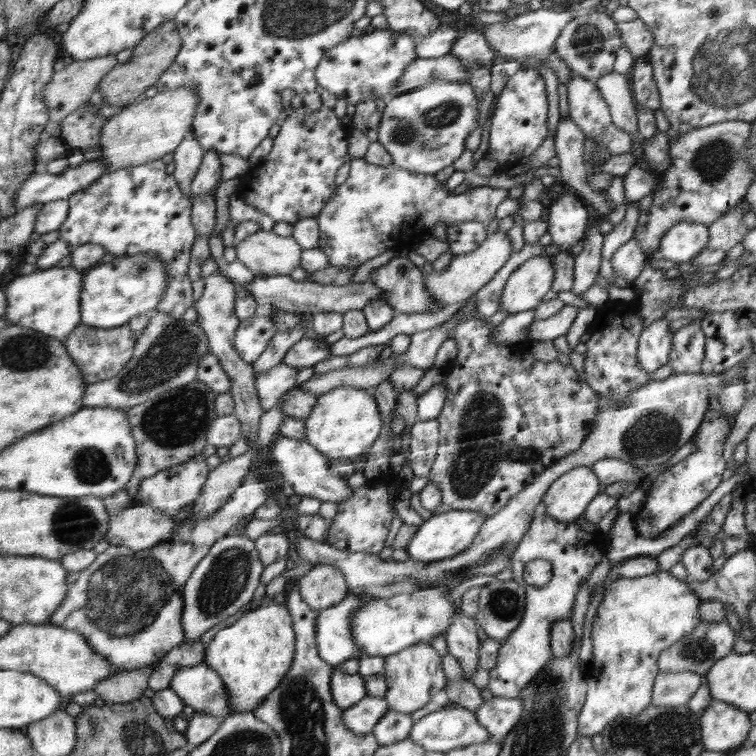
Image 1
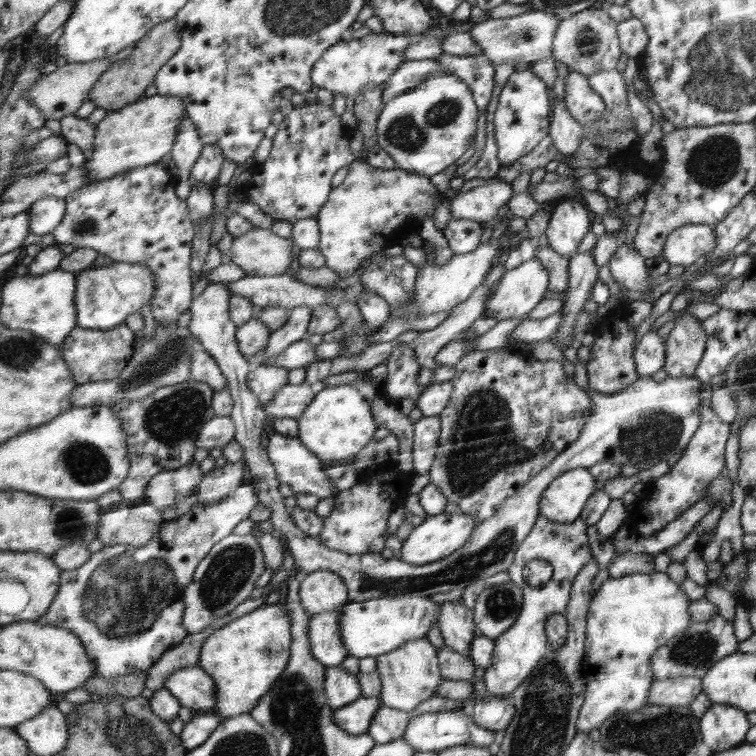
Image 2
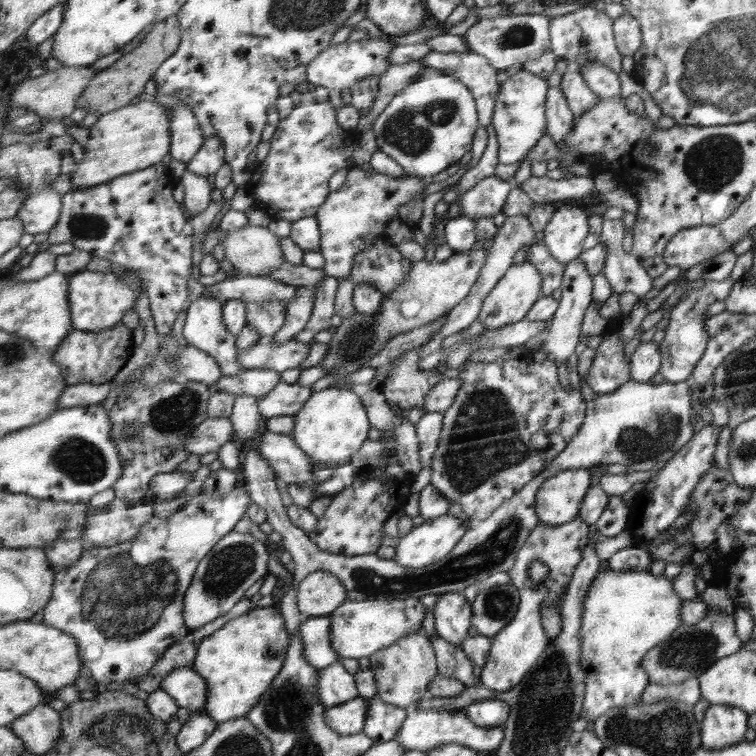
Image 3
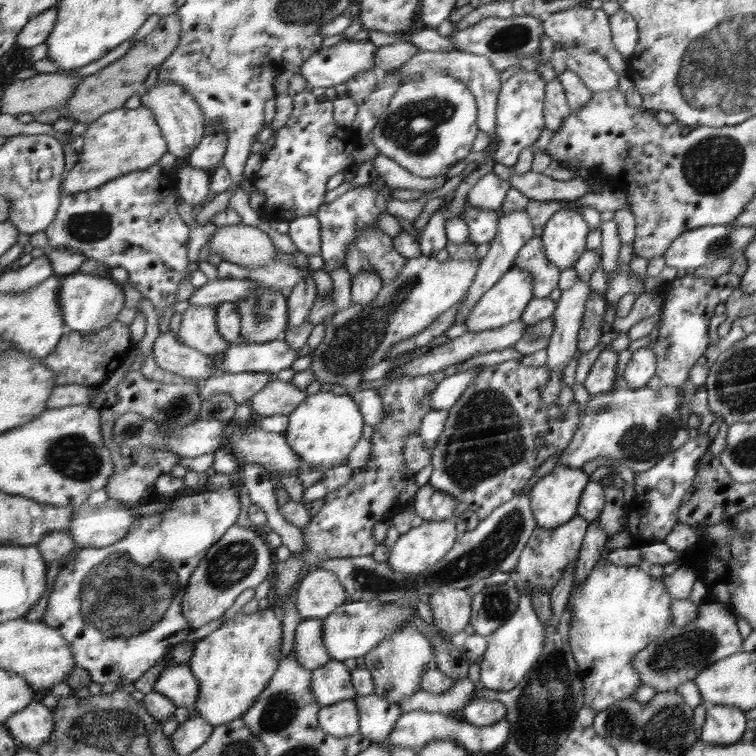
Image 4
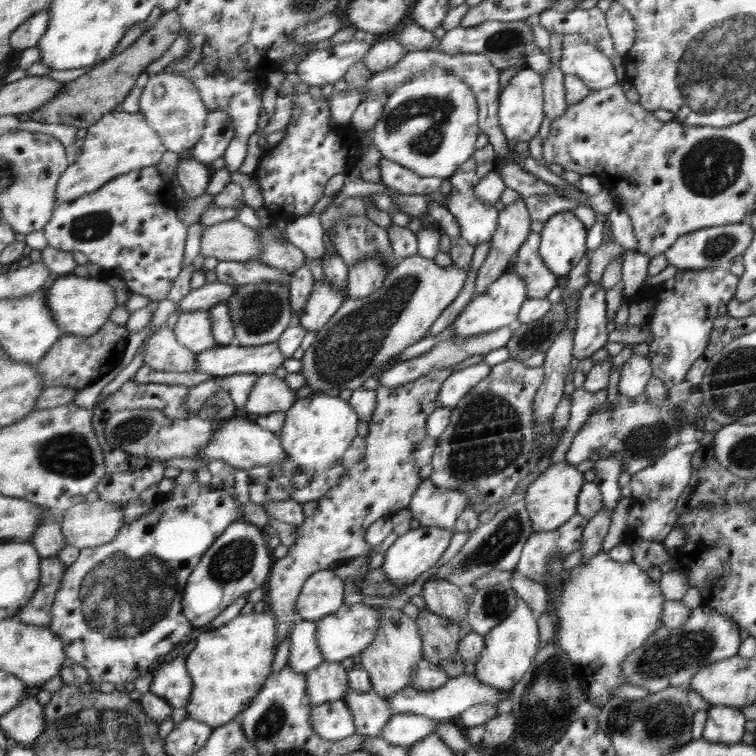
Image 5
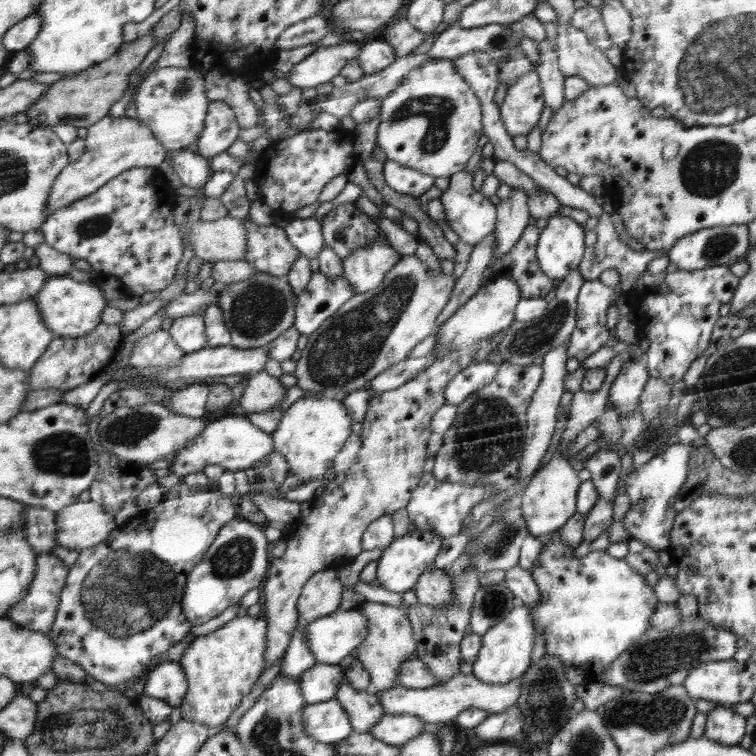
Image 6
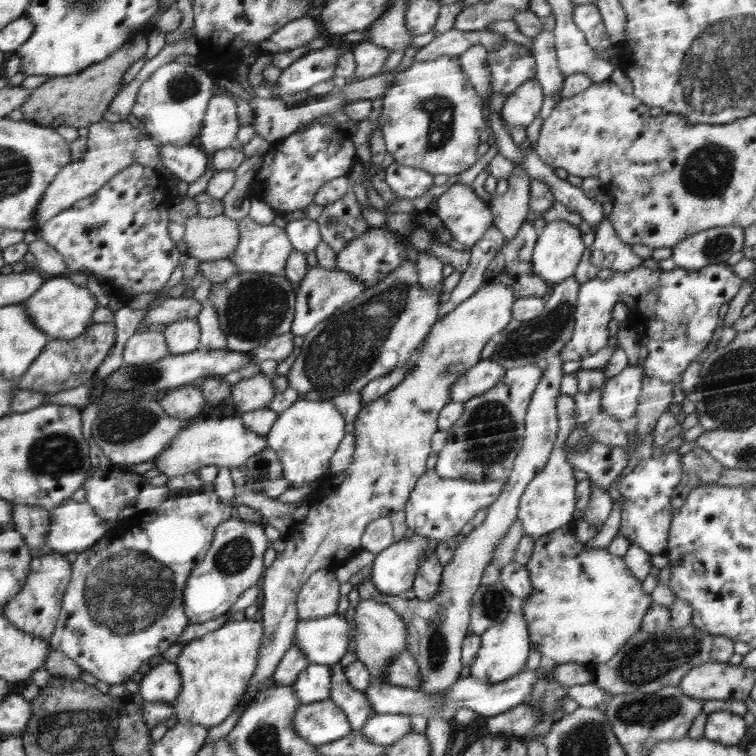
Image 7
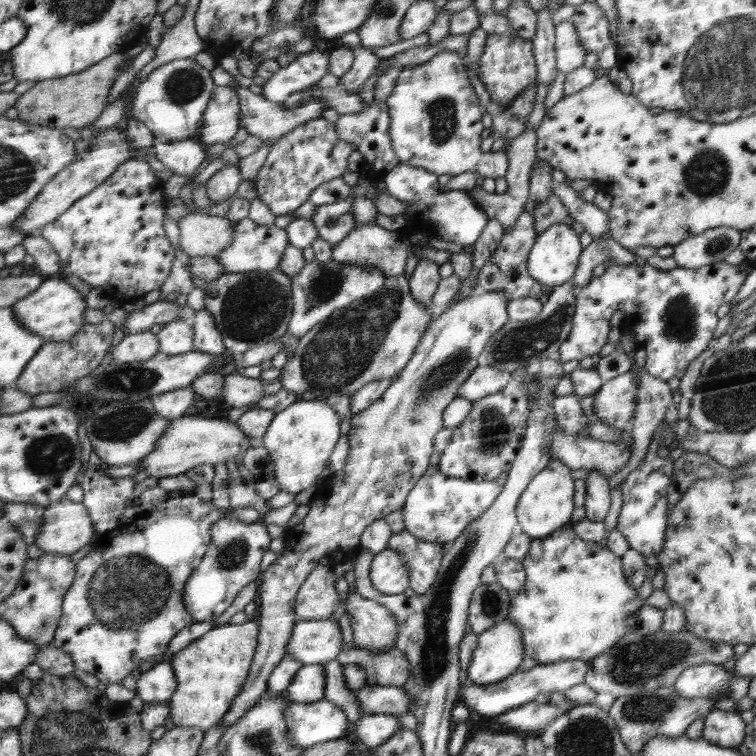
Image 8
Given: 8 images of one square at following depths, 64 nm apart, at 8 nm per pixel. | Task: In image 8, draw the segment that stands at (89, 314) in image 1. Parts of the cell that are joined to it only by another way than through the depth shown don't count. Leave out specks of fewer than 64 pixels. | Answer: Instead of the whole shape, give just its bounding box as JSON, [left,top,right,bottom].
[13,277,88,343]

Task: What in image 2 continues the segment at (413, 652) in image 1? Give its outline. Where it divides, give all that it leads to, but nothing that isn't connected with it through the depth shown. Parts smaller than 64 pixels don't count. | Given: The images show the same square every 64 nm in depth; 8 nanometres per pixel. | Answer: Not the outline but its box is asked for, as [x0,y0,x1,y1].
[374,638,444,713]

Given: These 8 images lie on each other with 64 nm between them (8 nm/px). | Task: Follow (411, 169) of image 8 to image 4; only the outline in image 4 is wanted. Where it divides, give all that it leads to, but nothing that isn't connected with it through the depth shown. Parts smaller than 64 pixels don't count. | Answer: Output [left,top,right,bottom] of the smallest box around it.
[374,153,500,245]

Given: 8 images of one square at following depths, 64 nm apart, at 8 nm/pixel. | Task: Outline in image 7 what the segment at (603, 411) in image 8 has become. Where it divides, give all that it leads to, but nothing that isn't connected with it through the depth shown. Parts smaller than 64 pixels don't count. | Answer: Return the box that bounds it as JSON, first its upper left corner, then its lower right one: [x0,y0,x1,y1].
[602,361,645,422]

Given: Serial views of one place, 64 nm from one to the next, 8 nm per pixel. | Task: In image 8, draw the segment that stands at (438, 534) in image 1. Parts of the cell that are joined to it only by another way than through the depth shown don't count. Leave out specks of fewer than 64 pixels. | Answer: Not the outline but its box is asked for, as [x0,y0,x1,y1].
[368,549,410,595]

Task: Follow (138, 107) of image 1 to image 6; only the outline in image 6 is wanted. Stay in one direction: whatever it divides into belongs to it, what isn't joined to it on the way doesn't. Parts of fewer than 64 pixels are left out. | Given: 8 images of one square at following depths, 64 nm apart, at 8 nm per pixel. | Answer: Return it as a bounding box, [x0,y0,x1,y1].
[49,115,167,213]

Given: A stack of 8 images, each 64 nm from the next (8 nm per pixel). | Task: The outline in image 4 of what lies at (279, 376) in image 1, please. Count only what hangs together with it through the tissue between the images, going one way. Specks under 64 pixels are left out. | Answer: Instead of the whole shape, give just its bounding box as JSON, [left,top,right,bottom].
[200,372,275,404]

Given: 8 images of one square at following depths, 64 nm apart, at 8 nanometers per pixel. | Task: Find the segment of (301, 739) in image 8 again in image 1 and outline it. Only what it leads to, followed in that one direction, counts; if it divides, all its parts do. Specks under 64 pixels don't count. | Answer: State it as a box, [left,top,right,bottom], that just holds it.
[342,695,389,735]

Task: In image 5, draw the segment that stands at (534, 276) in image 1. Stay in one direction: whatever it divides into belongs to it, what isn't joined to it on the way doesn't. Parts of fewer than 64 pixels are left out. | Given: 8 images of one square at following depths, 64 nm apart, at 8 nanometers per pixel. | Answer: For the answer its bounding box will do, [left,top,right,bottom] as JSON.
[451,270,528,338]

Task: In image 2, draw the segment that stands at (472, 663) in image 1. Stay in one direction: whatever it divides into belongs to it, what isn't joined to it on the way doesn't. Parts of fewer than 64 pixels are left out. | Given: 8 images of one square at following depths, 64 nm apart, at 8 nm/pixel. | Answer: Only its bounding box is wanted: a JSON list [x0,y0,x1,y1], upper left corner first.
[438,600,476,656]

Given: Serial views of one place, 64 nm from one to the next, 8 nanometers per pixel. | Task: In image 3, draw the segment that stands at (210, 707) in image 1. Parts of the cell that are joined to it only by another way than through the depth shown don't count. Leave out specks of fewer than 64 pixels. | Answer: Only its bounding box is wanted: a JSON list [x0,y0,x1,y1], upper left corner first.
[159,666,208,715]

